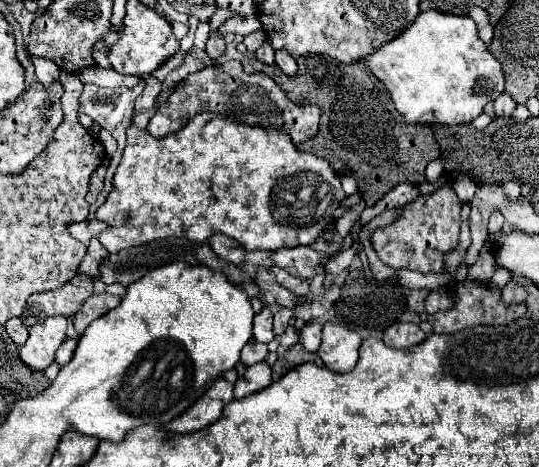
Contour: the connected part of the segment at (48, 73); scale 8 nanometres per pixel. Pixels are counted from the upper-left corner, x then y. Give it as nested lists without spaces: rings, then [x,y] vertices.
[[[32,57],[32,63],[35,67],[36,75],[44,87],[48,87],[54,81],[58,81],[61,69],[58,69],[52,61],[48,61],[43,57]]]

